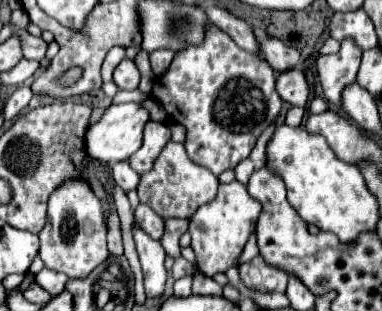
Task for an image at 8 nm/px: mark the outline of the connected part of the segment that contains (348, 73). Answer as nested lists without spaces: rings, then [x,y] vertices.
[[[342,40],[340,50],[336,54],[318,56],[316,70],[318,80],[324,90],[324,98],[340,110],[340,96],[348,84],[356,82],[356,74],[360,68],[362,52],[352,44],[352,40]]]

